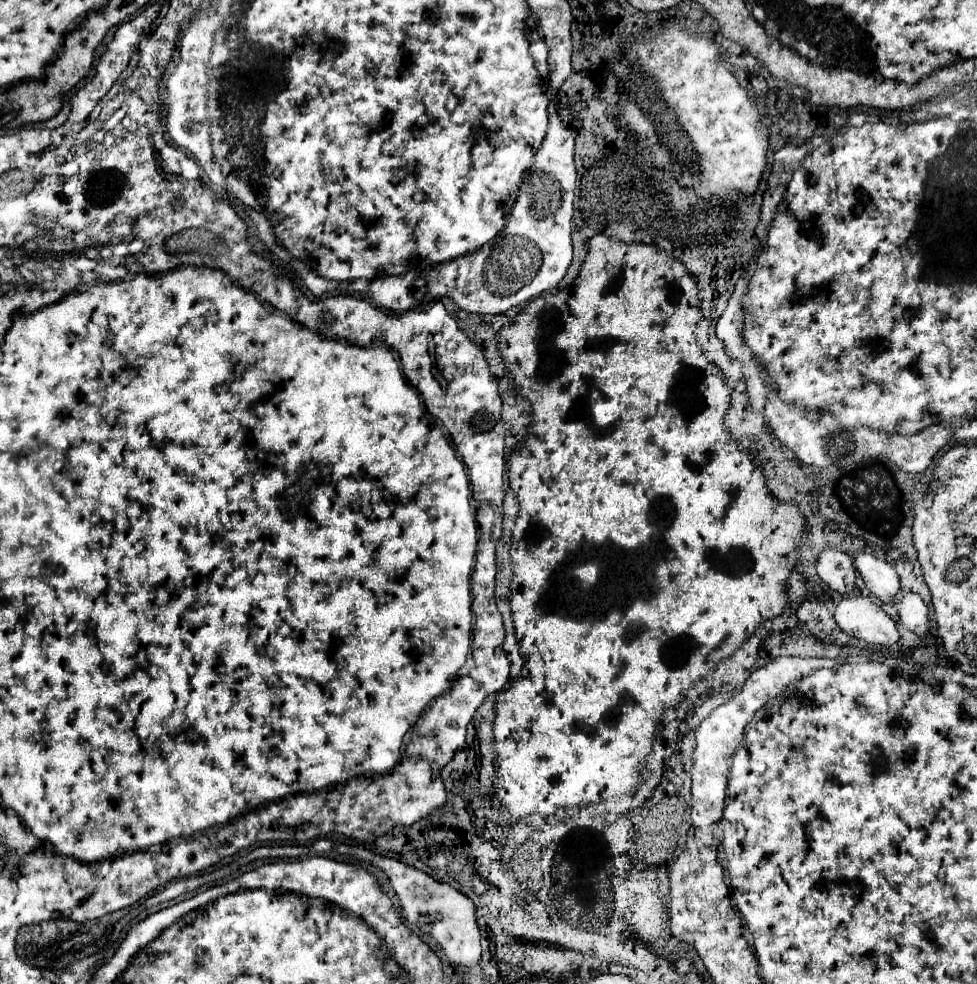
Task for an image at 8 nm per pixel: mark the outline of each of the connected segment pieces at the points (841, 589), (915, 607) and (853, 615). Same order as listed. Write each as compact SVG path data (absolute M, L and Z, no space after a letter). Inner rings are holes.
M826 549L818 559L818 575L840 595L852 595L856 587L856 569L852 557L838 549Z
M900 591L898 595L898 615L900 621L918 637L928 635L930 631L930 619L928 619L928 607L926 603L910 593L910 591Z
M842 597L834 617L838 627L856 639L874 645L894 645L900 639L896 621L870 597Z

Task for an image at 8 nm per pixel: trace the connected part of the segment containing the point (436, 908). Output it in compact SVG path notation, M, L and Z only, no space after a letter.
M356 847L354 857L374 863L376 867L380 867L388 875L392 889L400 897L404 917L414 925L420 923L418 925L420 931L424 931L424 927L428 929L428 933L442 947L450 965L474 967L480 961L480 929L476 923L476 907L464 893L456 891L454 887L450 887L442 881L436 881L434 877L426 875L424 871L414 869L414 867L410 867L398 859L380 857L380 855L362 849L362 847Z

